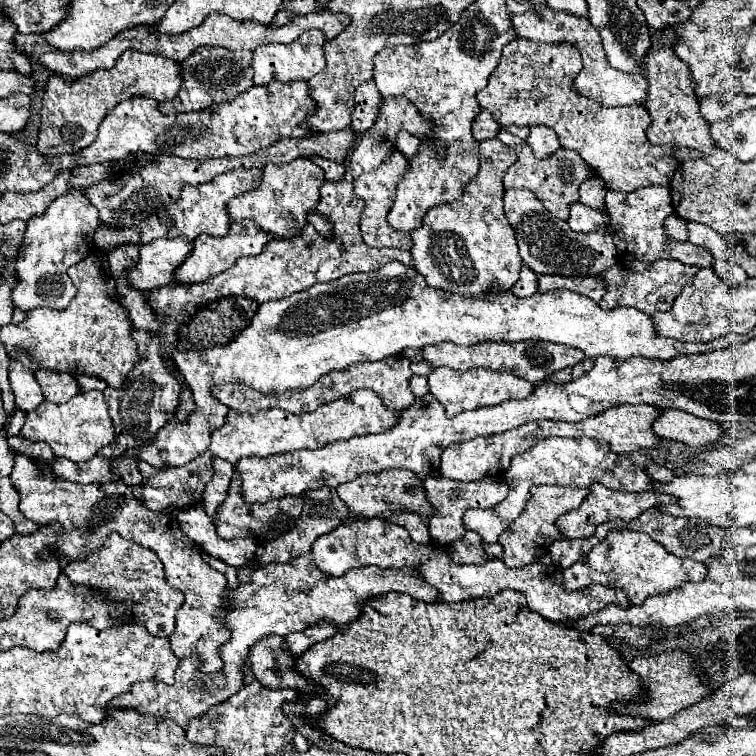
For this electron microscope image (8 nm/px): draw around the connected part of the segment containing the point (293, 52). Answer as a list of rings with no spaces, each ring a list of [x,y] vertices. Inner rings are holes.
[[[310,30],[302,34],[298,40],[290,44],[275,43],[272,45],[258,46],[254,50],[254,60],[252,60],[252,70],[254,70],[254,86],[266,86],[270,82],[294,82],[294,80],[310,80],[314,74],[324,70],[324,54],[322,46],[326,42],[324,32],[320,30]]]

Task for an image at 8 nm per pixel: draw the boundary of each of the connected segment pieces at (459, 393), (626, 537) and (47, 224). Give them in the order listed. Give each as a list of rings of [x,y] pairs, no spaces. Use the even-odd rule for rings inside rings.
[[[434,368],[428,374],[428,384],[432,396],[446,408],[448,418],[466,412],[466,410],[476,410],[482,406],[496,406],[504,400],[512,398],[528,398],[534,386],[514,374],[508,372],[496,372],[496,370],[486,370],[486,368],[472,368],[468,372],[452,370],[452,368]]]
[[[612,530],[598,546],[592,548],[588,556],[580,558],[580,562],[562,570],[562,576],[564,576],[562,584],[564,584],[564,590],[568,592],[586,588],[590,584],[618,588],[626,592],[630,604],[642,604],[646,598],[654,594],[680,588],[684,580],[700,582],[706,578],[706,572],[708,570],[702,562],[670,554],[668,550],[664,550],[664,546],[660,546],[648,534],[632,532],[632,530]]]
[[[80,186],[70,188],[66,194],[56,198],[56,202],[52,202],[44,214],[28,220],[24,244],[20,246],[20,254],[16,260],[18,282],[12,292],[12,302],[16,308],[66,308],[74,300],[76,288],[66,270],[90,254],[98,220],[100,216],[96,206],[88,200],[84,188]]]

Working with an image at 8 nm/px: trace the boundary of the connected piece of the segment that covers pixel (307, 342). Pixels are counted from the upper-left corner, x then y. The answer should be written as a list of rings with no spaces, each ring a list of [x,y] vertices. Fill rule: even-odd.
[[[390,262],[376,272],[370,274],[352,274],[328,284],[316,284],[304,292],[292,294],[282,300],[266,302],[258,308],[256,316],[252,318],[250,326],[236,338],[232,344],[218,346],[212,350],[186,350],[174,352],[174,362],[178,366],[180,376],[190,386],[192,398],[196,408],[186,416],[186,422],[180,422],[174,416],[162,426],[154,442],[142,448],[130,448],[132,458],[142,458],[152,466],[182,466],[194,460],[208,448],[208,440],[212,430],[224,424],[224,416],[228,414],[228,406],[222,404],[212,396],[212,388],[226,382],[238,382],[242,386],[250,386],[262,394],[282,394],[286,390],[306,390],[310,388],[320,376],[332,370],[344,370],[346,366],[362,360],[384,360],[392,354],[402,352],[404,348],[424,348],[428,344],[452,342],[460,346],[478,344],[478,342],[522,342],[522,340],[548,340],[558,344],[568,344],[586,354],[586,358],[610,356],[610,358],[628,358],[628,356],[644,356],[644,358],[658,358],[658,360],[672,360],[680,354],[702,354],[712,352],[730,344],[744,342],[744,336],[722,336],[712,342],[682,342],[674,338],[662,338],[654,332],[654,322],[648,314],[636,308],[614,308],[602,310],[596,302],[586,296],[574,294],[570,290],[550,290],[546,294],[536,292],[530,298],[518,298],[512,290],[500,290],[498,286],[492,292],[486,292],[484,298],[464,298],[460,294],[446,292],[442,288],[432,288],[424,282],[424,276],[418,274],[416,268],[404,266],[400,262]]]

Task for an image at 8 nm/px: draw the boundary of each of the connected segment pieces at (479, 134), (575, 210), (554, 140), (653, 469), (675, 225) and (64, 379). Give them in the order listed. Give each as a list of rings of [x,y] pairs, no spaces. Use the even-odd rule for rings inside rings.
[[[480,110],[480,114],[472,122],[472,134],[474,134],[476,140],[494,138],[498,134],[498,130],[500,130],[500,126],[494,122],[494,118],[488,110]]]
[[[574,202],[570,204],[570,218],[568,218],[568,226],[574,232],[594,232],[598,228],[602,228],[608,222],[608,212],[596,210],[592,206],[586,206],[582,202]]]
[[[532,126],[530,136],[528,136],[528,144],[530,144],[536,158],[548,158],[556,150],[560,150],[558,136],[548,126]]]
[[[656,463],[649,464],[645,467],[646,474],[652,478],[652,480],[658,480],[658,482],[670,482],[674,480],[674,472],[664,468],[664,466],[658,466]]]
[[[670,214],[664,220],[664,232],[666,232],[668,240],[672,240],[672,242],[688,242],[686,222],[680,216],[676,216],[676,214]]]
[[[38,370],[36,372],[36,382],[40,384],[44,398],[52,400],[56,404],[62,404],[76,396],[80,392],[74,376],[70,374],[60,374],[60,372],[50,372],[50,370]]]

